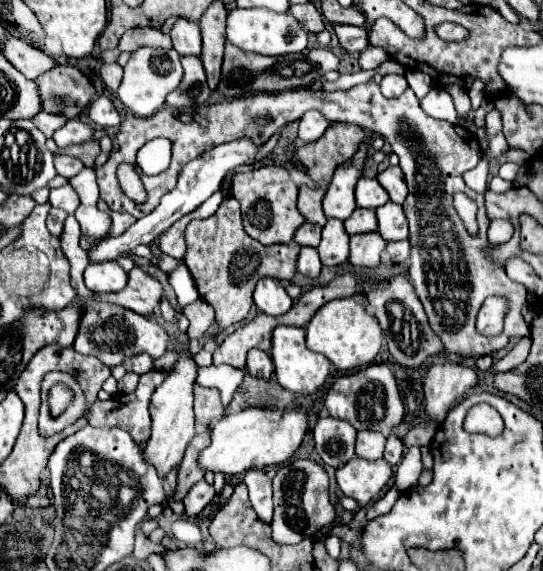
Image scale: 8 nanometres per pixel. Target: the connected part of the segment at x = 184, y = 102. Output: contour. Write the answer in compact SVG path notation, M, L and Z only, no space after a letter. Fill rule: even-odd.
M181 57L181 65L185 69L183 81L179 83L179 87L173 93L167 95L167 105L175 107L175 109L199 107L211 95L211 89L207 87L203 63L199 57Z

